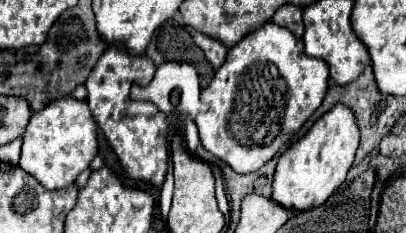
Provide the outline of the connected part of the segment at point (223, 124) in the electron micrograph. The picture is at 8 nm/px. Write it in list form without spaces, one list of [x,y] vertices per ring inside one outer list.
[[[268,21],[228,49],[226,61],[214,73],[210,85],[200,93],[202,103],[210,105],[210,111],[196,117],[202,147],[218,159],[226,161],[236,173],[258,171],[320,107],[328,89],[328,77],[328,63],[324,63],[324,59],[312,59],[310,55],[306,55],[302,39],[292,35],[292,31],[288,31],[286,27]]]

